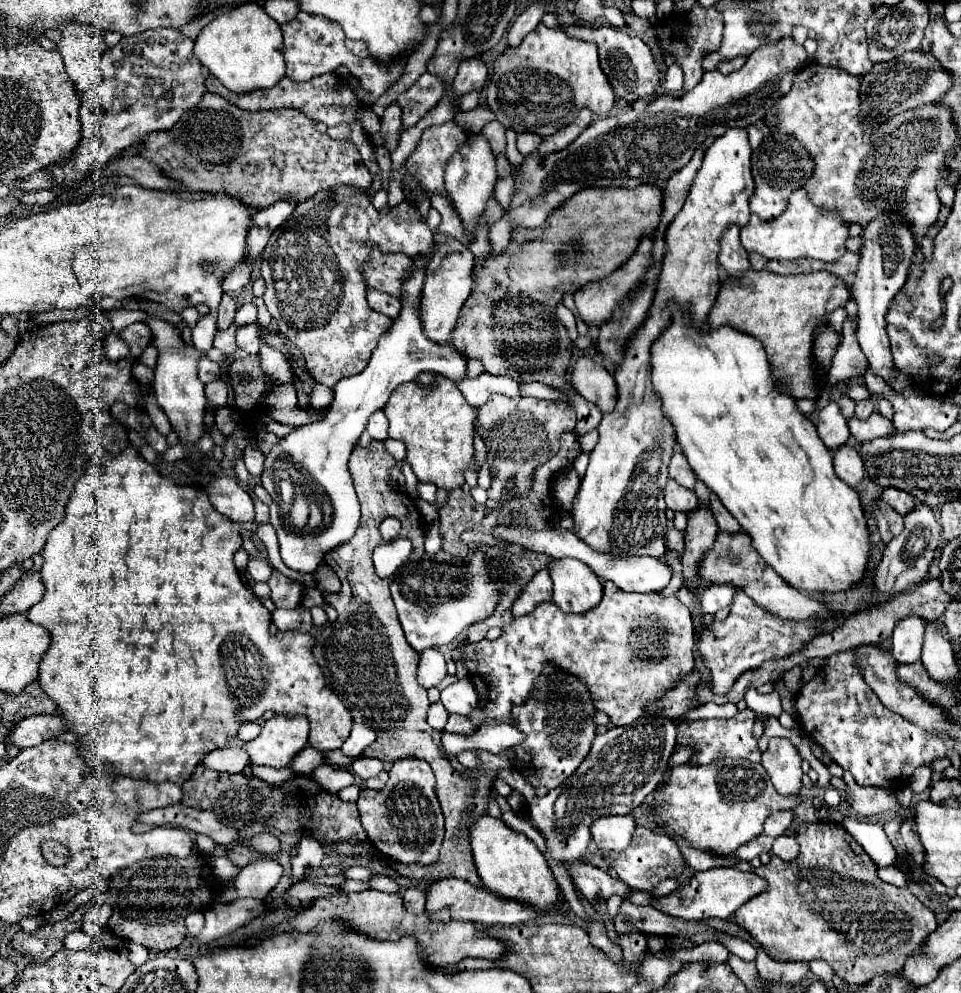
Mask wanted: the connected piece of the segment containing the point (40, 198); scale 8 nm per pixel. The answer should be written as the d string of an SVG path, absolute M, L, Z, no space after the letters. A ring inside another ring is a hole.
M37 190L35 194L31 192L31 194L25 194L23 198L21 198L21 202L23 204L41 204L41 206L45 206L45 204L49 204L49 202L53 202L55 200L55 192L53 190Z

